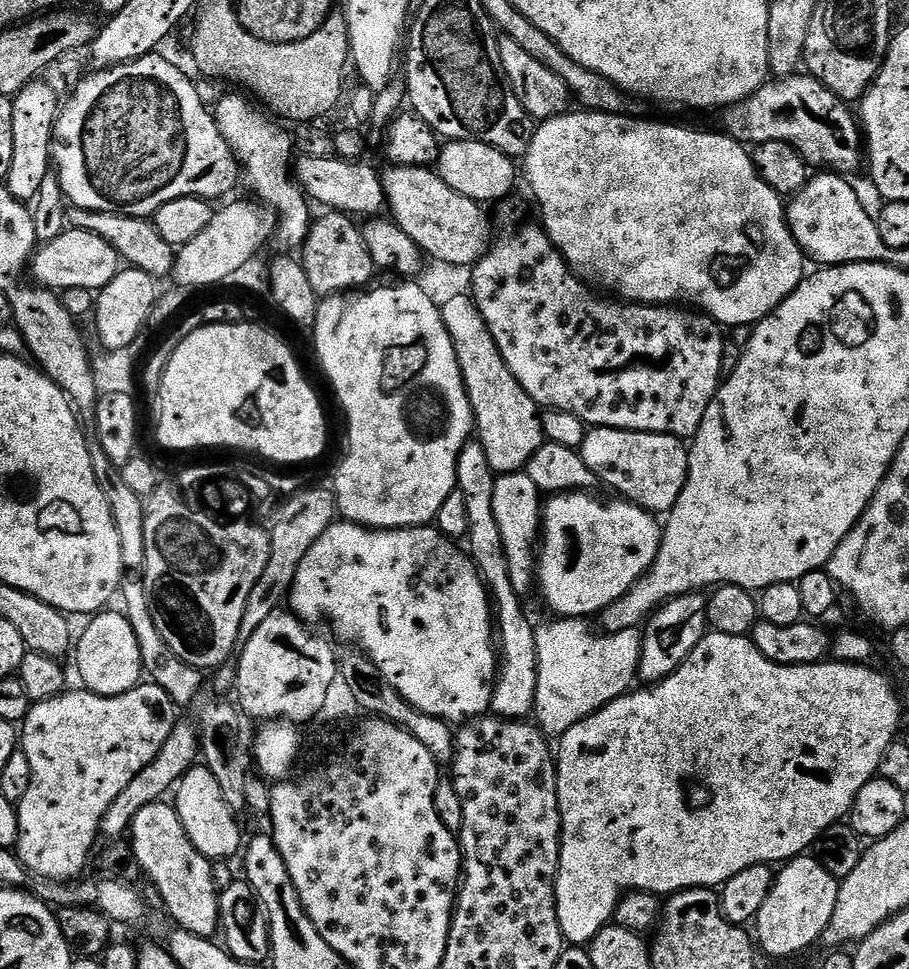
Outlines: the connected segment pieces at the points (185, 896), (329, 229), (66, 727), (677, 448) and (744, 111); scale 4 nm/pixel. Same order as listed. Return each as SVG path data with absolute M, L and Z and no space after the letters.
M157 802L150 806L142 806L142 810L138 810L138 814L132 820L130 845L132 858L136 860L141 873L146 878L148 875L149 882L156 887L153 889L155 895L160 898L163 911L168 911L176 919L175 927L195 936L215 937L218 932L220 901L218 889L212 881L213 861L207 860L190 842L175 807L168 802Z
M328 210L323 214L325 216L317 215L313 219L302 245L302 263L306 278L310 278L310 286L314 286L317 297L348 294L371 285L372 275L377 269L366 250L361 225L342 212Z
M141 682L136 687L126 690L126 694L118 694L117 696L95 696L87 690L79 691L65 690L59 696L49 700L35 701L28 709L28 717L23 720L22 731L18 736L19 747L26 754L27 761L30 762L30 790L26 790L26 794L20 799L16 809L20 833L16 839L14 851L20 861L24 863L24 869L33 877L40 876L36 878L44 882L72 882L85 875L84 867L88 864L88 855L92 852L94 840L101 833L100 822L106 810L110 808L114 798L118 798L118 794L122 794L122 790L126 790L126 786L130 786L130 782L134 782L137 774L146 770L146 766L150 766L150 762L154 762L154 758L158 758L166 738L170 738L170 734L176 729L178 723L178 717L176 717L178 705L172 701L170 694L166 694L166 690L162 690L151 682Z
M589 427L578 451L601 485L609 484L613 493L653 514L671 512L686 486L689 449L679 436Z
M785 76L765 82L754 94L723 109L722 131L745 146L786 142L813 169L852 174L848 172L862 168L862 133L853 109L851 112L848 108L851 107L813 76Z

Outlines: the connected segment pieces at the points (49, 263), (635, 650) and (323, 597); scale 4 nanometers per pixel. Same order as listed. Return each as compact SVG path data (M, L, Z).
M68 228L56 233L53 240L43 241L33 252L30 261L31 279L39 287L49 290L85 288L93 293L108 285L120 273L121 267L120 256L114 246L110 246L110 242L98 238L98 234L77 228Z
M552 618L549 624L541 623L536 629L538 694L534 720L545 737L564 736L570 726L626 695L637 683L642 654L641 633L622 630L622 634L613 636L597 635L588 629L588 624L584 618Z
M337 522L331 524L306 550L306 558L296 568L296 573L290 587L290 600L292 605L290 611L293 616L297 616L305 622L312 620L332 620L332 628L344 640L357 640L359 651L364 652L372 659L374 666L398 690L398 694L410 706L414 706L422 714L430 714L434 718L447 720L453 726L463 725L465 722L475 720L487 713L492 706L492 695L496 685L496 674L498 671L498 645L494 639L494 609L492 597L488 594L488 588L484 580L480 577L480 571L476 569L476 564L472 557L459 543L453 542L448 537L443 536L439 528L435 526L421 526L419 528L389 528L387 530L377 530L374 528L363 528L360 524L349 524L347 522Z

